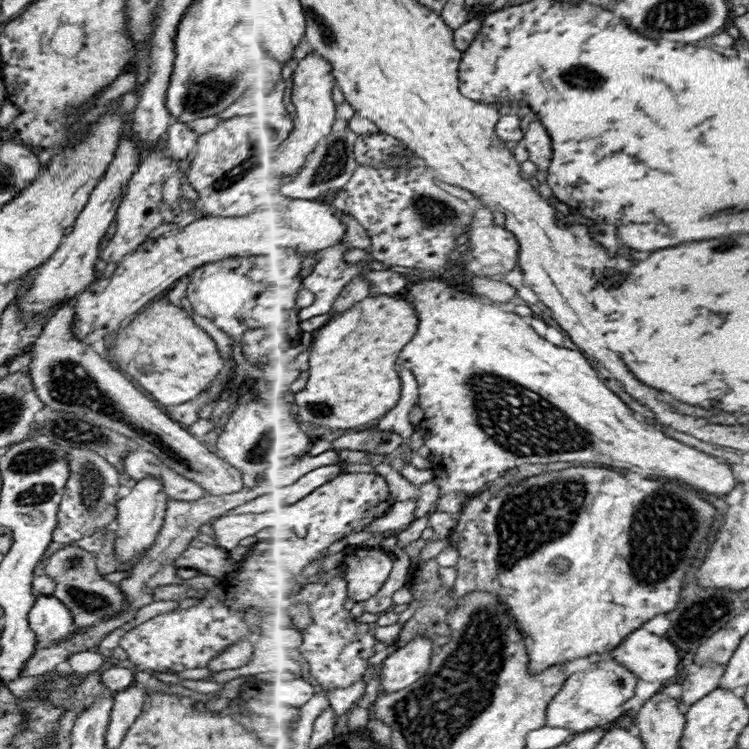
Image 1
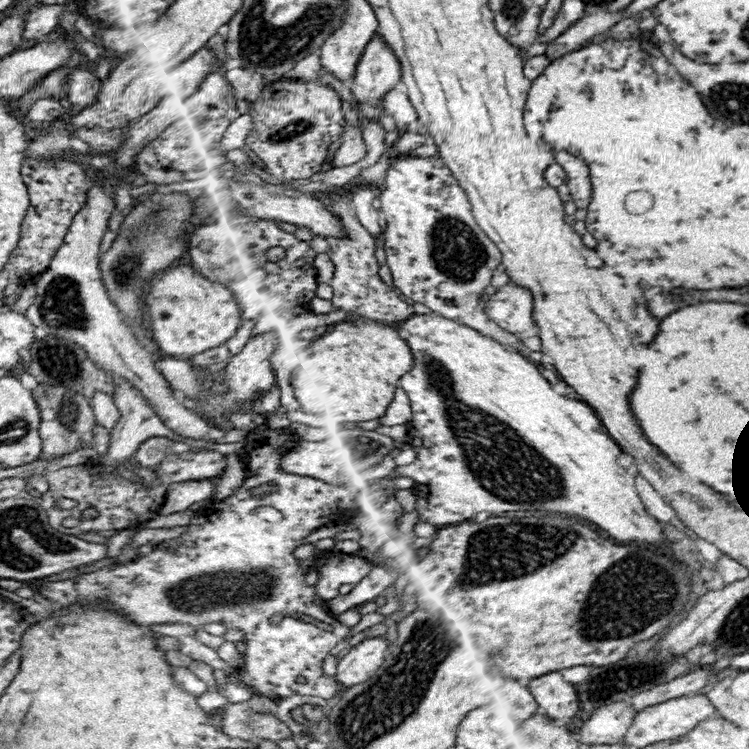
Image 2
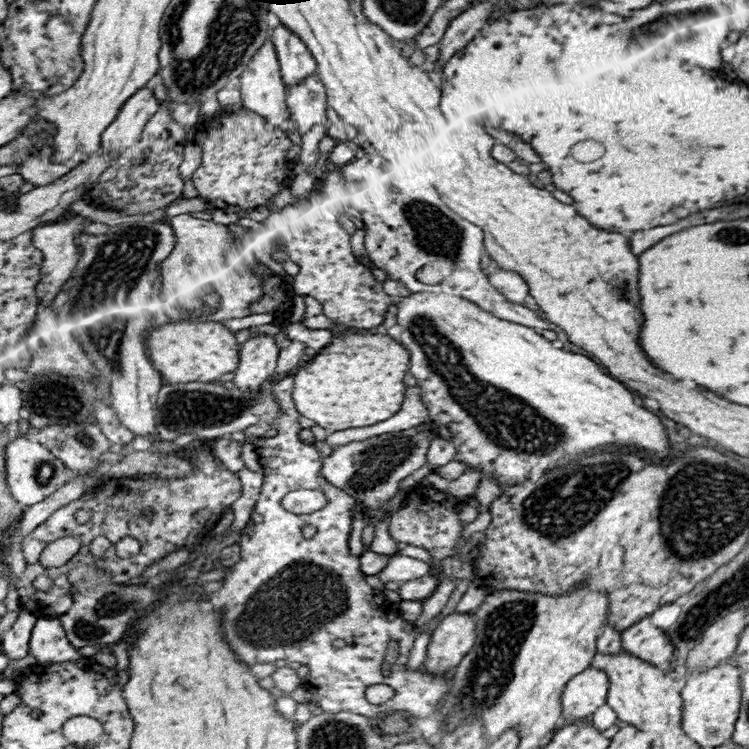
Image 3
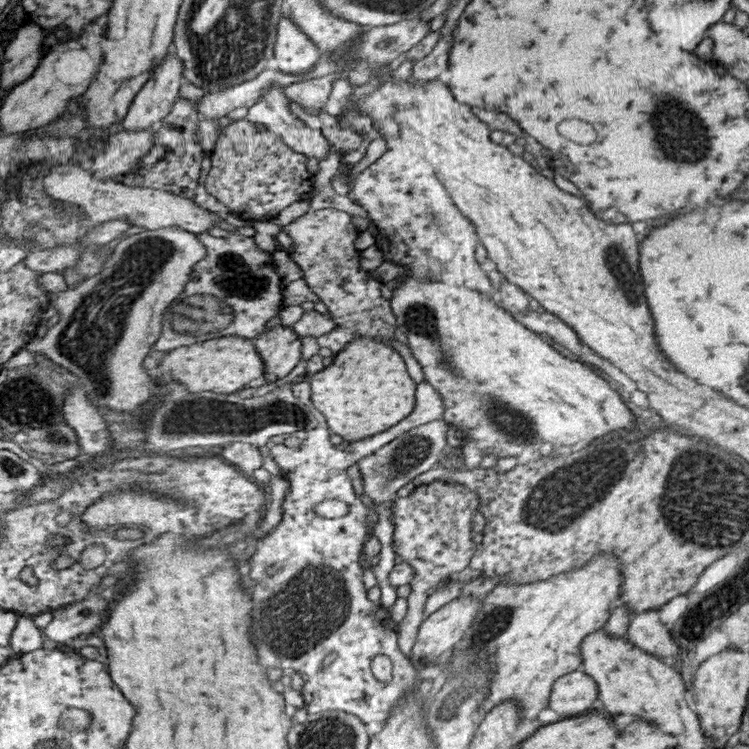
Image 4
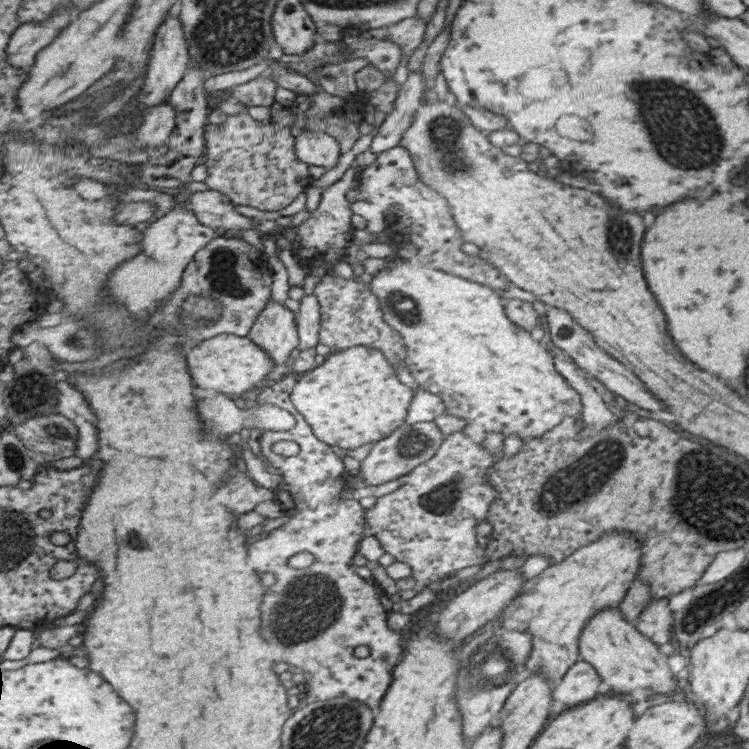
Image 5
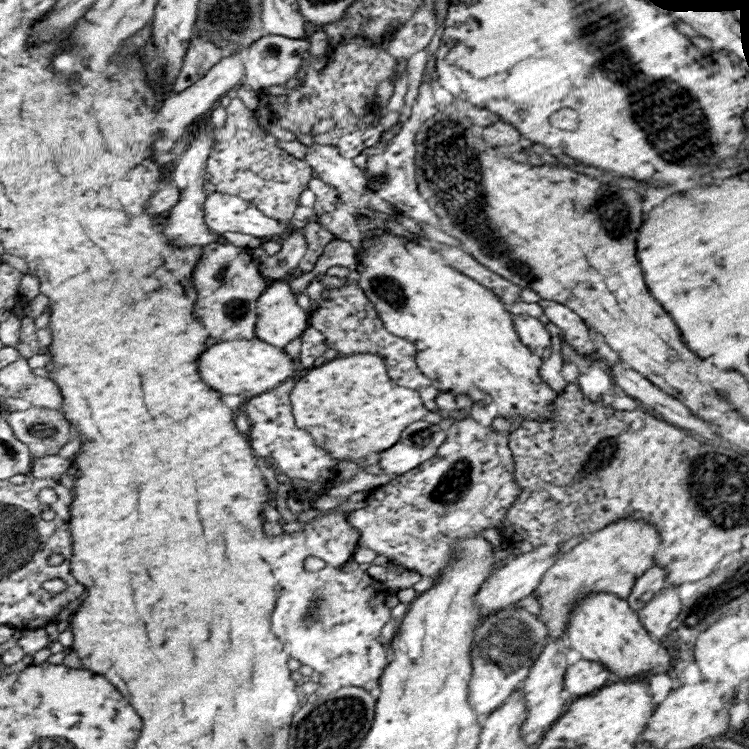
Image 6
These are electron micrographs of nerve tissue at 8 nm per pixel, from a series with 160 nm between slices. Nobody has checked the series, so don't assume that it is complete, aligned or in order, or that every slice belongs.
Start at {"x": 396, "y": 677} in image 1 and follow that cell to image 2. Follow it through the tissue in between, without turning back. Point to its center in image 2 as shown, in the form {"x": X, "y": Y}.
{"x": 361, "y": 664}

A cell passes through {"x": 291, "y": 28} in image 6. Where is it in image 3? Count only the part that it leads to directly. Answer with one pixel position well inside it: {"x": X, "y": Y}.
{"x": 298, "y": 62}

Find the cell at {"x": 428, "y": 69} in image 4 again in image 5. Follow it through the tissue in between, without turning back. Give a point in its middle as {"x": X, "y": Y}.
{"x": 391, "y": 133}

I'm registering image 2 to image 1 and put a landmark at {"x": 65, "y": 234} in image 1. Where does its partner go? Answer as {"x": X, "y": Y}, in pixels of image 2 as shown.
{"x": 93, "y": 156}

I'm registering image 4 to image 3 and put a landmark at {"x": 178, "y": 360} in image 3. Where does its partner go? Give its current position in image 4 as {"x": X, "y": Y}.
{"x": 180, "y": 373}

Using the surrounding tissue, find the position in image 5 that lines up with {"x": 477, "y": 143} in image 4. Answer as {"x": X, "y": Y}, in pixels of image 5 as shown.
{"x": 477, "y": 146}

